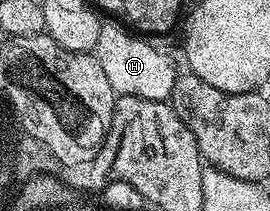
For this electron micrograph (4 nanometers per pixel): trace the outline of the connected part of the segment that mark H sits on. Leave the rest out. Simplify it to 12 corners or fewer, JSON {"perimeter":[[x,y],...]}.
{"perimeter":[[120,22],[95,54],[117,95],[162,101],[179,68]]}

